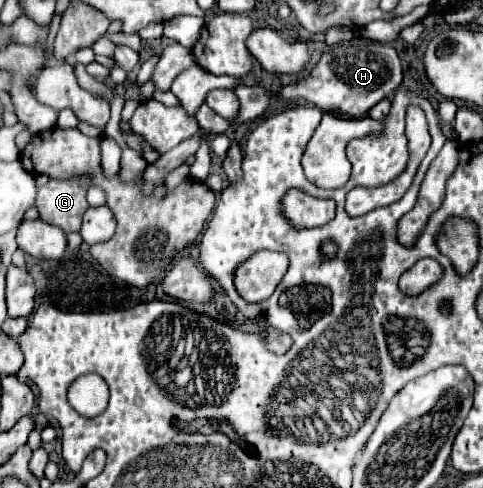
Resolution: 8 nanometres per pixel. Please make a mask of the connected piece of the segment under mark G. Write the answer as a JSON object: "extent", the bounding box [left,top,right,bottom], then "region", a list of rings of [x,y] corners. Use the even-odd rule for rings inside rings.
{"extent":[37,180,89,234],"region":[[[49,180],[49,184],[37,192],[37,210],[41,220],[59,226],[65,234],[79,232],[83,214],[89,208],[85,194],[87,188],[77,182]]]}

